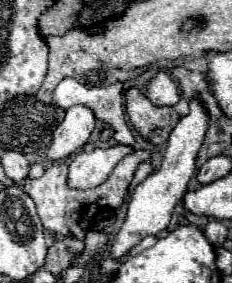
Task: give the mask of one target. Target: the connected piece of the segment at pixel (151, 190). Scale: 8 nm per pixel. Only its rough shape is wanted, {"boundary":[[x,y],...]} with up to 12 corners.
{"boundary":[[198,96],[162,166],[132,192],[112,258],[170,224],[196,170],[210,114]]}

